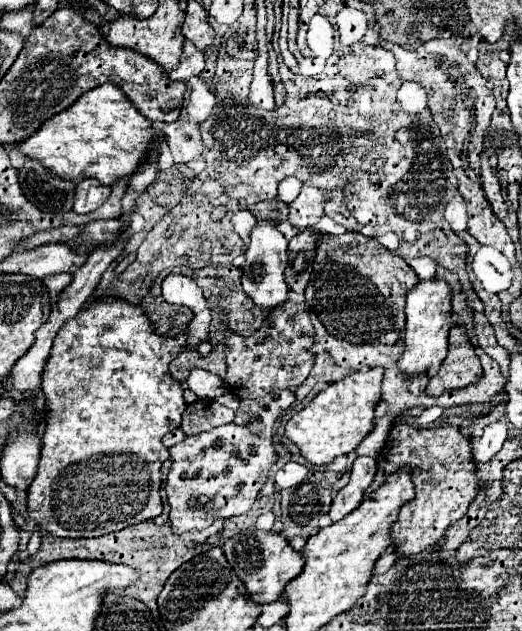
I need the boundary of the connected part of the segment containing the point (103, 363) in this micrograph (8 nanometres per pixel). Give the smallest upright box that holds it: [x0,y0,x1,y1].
[28,301,211,537]

